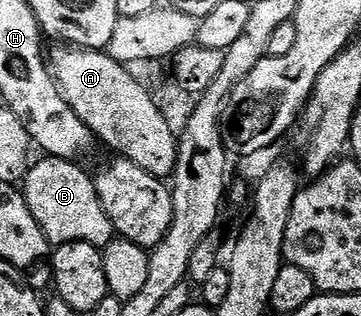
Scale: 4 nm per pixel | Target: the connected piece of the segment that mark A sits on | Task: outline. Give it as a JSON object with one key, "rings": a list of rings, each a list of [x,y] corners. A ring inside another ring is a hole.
{"rings":[[[56,46],[50,52],[50,71],[56,79],[60,93],[70,102],[74,114],[86,122],[97,141],[100,140],[108,148],[113,148],[113,153],[119,154],[123,159],[134,162],[134,166],[142,166],[151,176],[161,178],[171,177],[176,169],[176,146],[178,137],[170,132],[169,123],[162,116],[161,111],[154,106],[154,96],[140,80],[131,76],[125,65],[115,61],[107,51],[94,48],[73,48],[71,46]]]}

